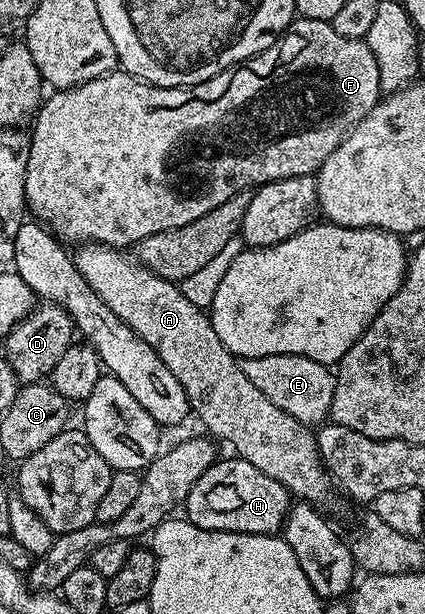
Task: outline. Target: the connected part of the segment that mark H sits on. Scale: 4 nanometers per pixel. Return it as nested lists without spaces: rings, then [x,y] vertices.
[[[237,456],[229,457],[214,462],[206,469],[204,476],[200,476],[196,484],[192,484],[192,492],[188,492],[184,503],[185,517],[205,530],[277,535],[285,527],[286,516],[290,513],[290,491],[272,480],[272,476],[264,476],[260,468],[252,468],[248,460]]]

